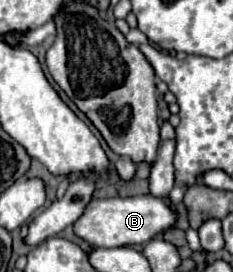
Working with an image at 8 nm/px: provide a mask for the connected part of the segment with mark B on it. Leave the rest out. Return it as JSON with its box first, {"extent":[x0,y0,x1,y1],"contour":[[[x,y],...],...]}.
{"extent":[73,194,179,248],"contour":[[[153,194],[145,196],[129,196],[129,198],[105,198],[93,200],[85,214],[73,224],[75,234],[81,236],[85,242],[101,248],[115,248],[115,246],[135,246],[145,244],[169,226],[179,220],[179,212],[171,206],[167,198],[159,198]]]}

